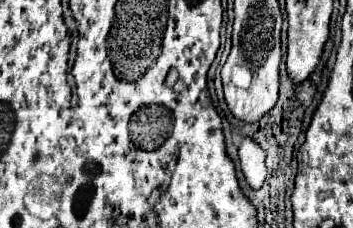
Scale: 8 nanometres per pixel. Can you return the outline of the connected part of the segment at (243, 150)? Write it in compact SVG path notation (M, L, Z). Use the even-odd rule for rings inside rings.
M245 138L239 146L239 160L241 160L241 172L247 184L253 190L259 190L267 178L265 152L259 148L257 142L253 142L251 138Z

